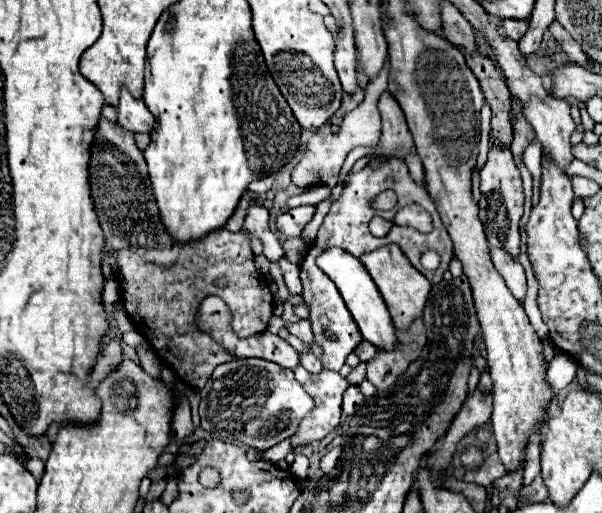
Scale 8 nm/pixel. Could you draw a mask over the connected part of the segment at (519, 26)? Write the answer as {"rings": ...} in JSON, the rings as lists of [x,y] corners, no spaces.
{"rings":[[[529,18],[527,20],[503,20],[503,28],[505,28],[507,36],[513,38],[515,42],[521,40],[523,32],[527,30],[527,24],[529,24]]]}

